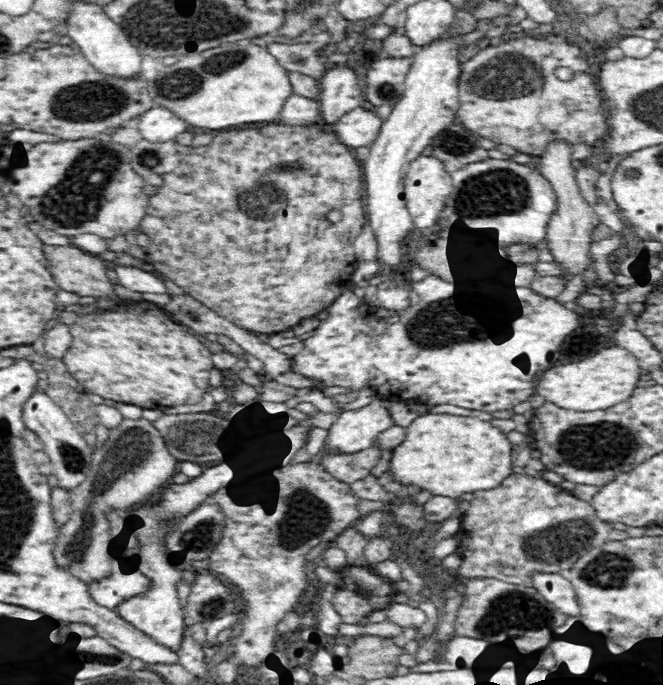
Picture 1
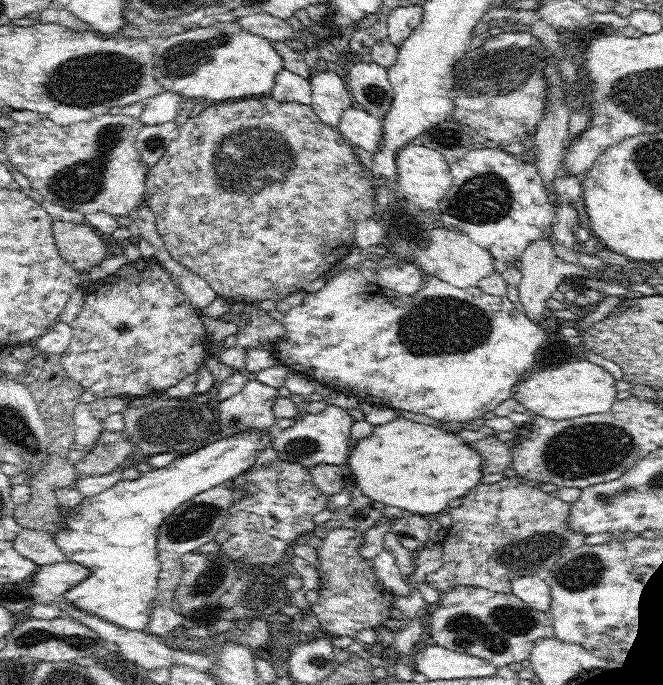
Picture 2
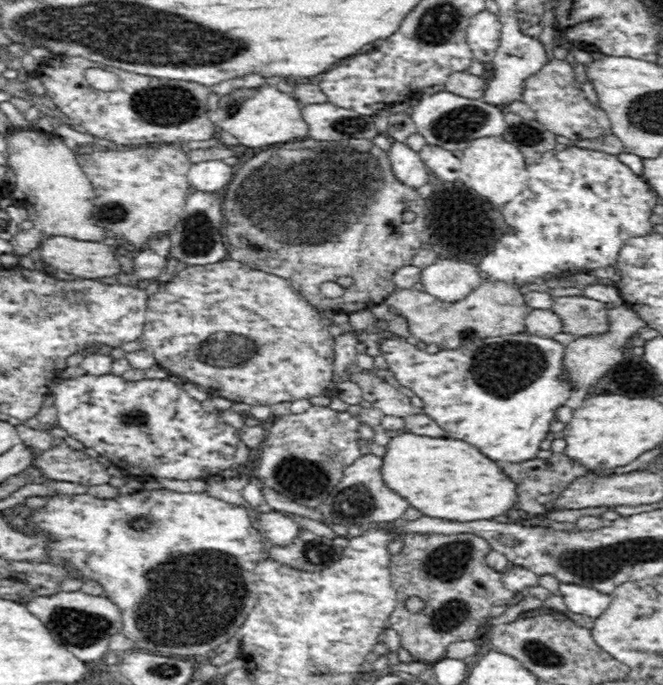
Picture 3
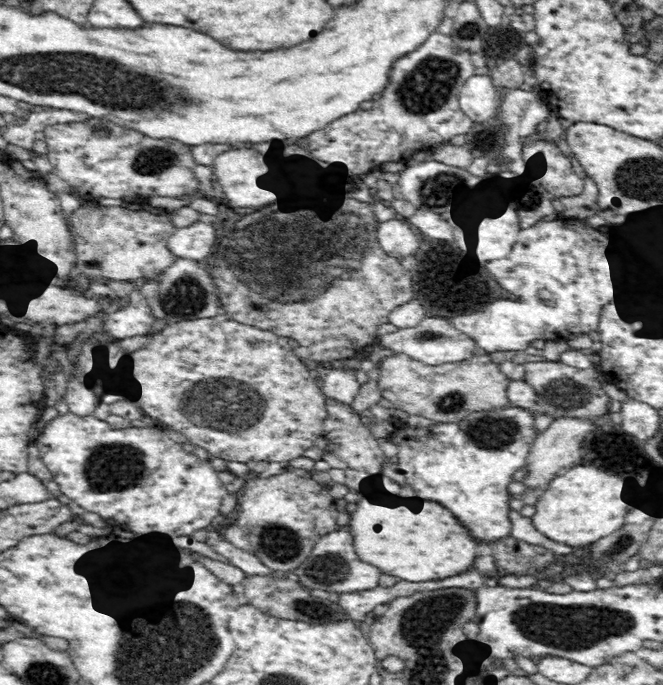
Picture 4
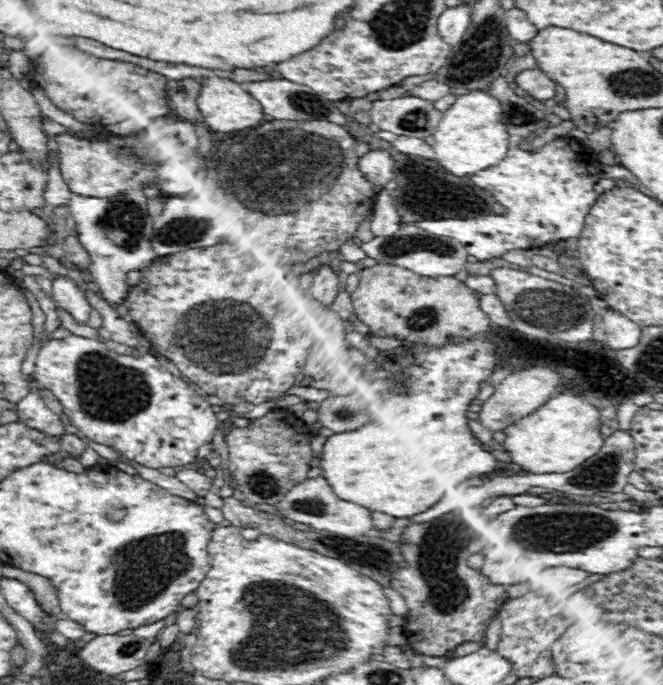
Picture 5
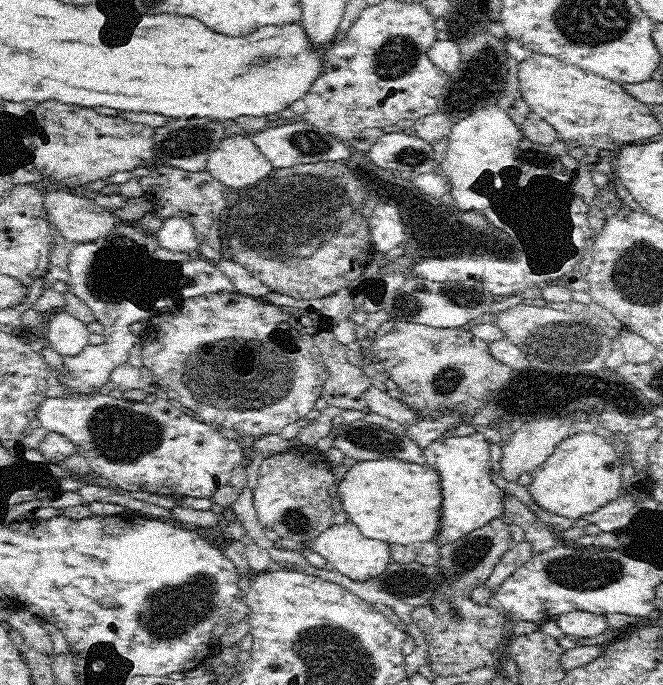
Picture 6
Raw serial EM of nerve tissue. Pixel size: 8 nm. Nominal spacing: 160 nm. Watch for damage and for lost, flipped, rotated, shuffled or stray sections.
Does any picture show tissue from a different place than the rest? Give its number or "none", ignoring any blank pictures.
none

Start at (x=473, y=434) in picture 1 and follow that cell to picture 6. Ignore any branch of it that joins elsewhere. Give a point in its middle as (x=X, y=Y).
(x=397, y=502)

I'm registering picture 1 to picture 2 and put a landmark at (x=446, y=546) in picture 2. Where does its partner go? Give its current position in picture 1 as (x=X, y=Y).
(x=467, y=533)

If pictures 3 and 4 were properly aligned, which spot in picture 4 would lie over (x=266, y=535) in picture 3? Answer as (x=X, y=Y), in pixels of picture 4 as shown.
(x=242, y=592)

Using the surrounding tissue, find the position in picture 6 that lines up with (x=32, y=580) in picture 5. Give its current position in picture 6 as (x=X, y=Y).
(x=54, y=625)

